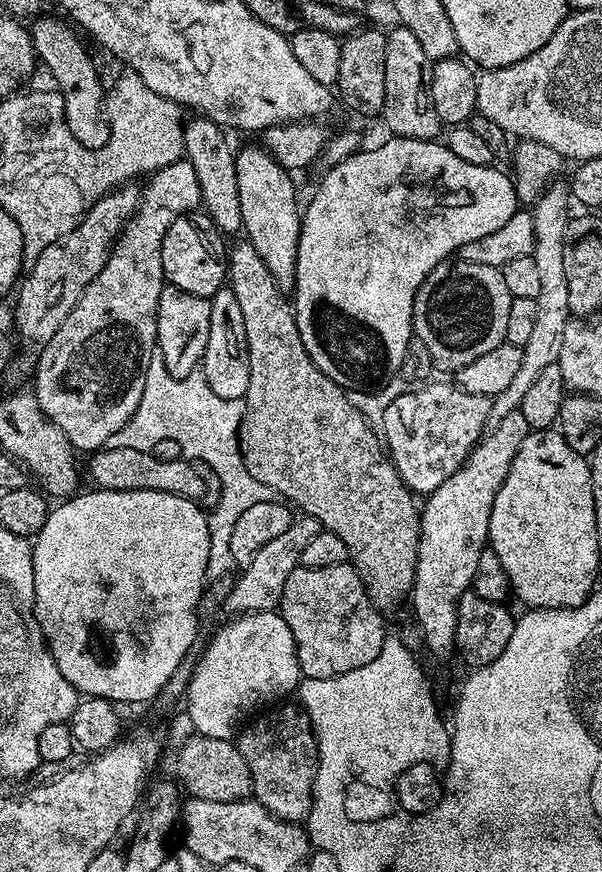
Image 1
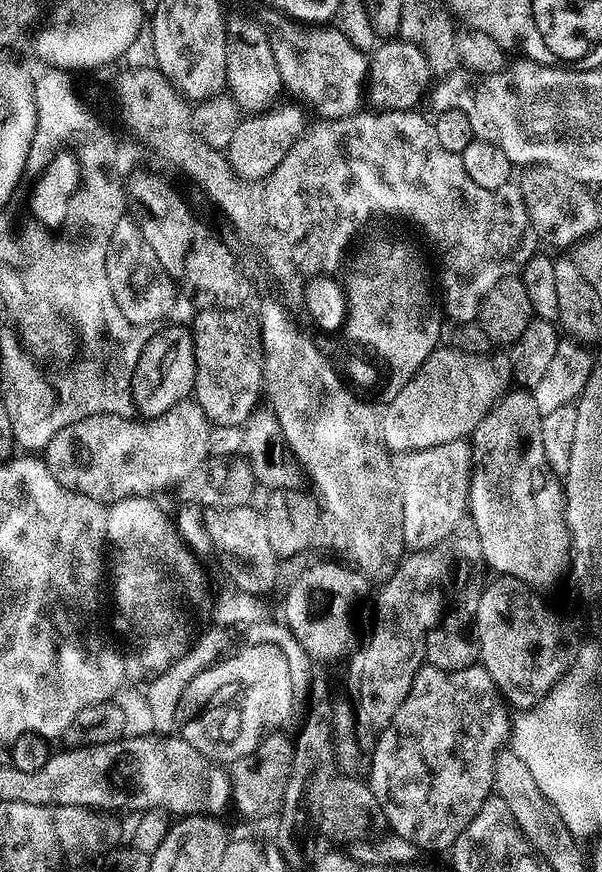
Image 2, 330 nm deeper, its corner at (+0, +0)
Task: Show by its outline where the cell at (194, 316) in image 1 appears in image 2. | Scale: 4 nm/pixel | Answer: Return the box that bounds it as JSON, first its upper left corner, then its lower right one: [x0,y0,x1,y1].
[132,327,194,418]

